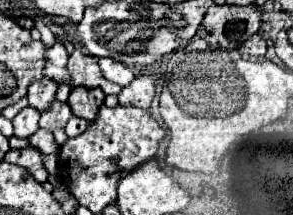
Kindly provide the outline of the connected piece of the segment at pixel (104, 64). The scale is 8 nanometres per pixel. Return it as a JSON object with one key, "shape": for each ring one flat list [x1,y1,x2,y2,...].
{"shape":[[99,59,99,67,105,79,115,81,119,85,127,85,135,79,135,75,129,71,129,67,125,67,123,63,115,61,115,59]]}

